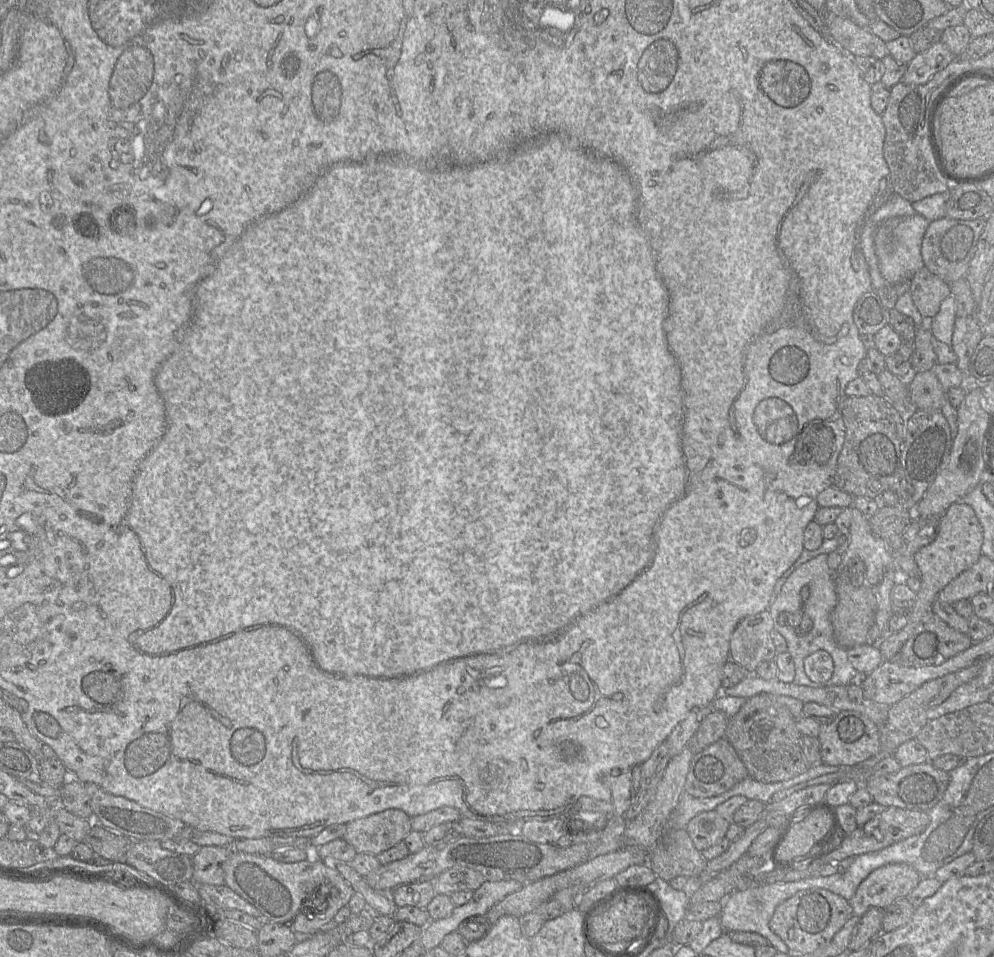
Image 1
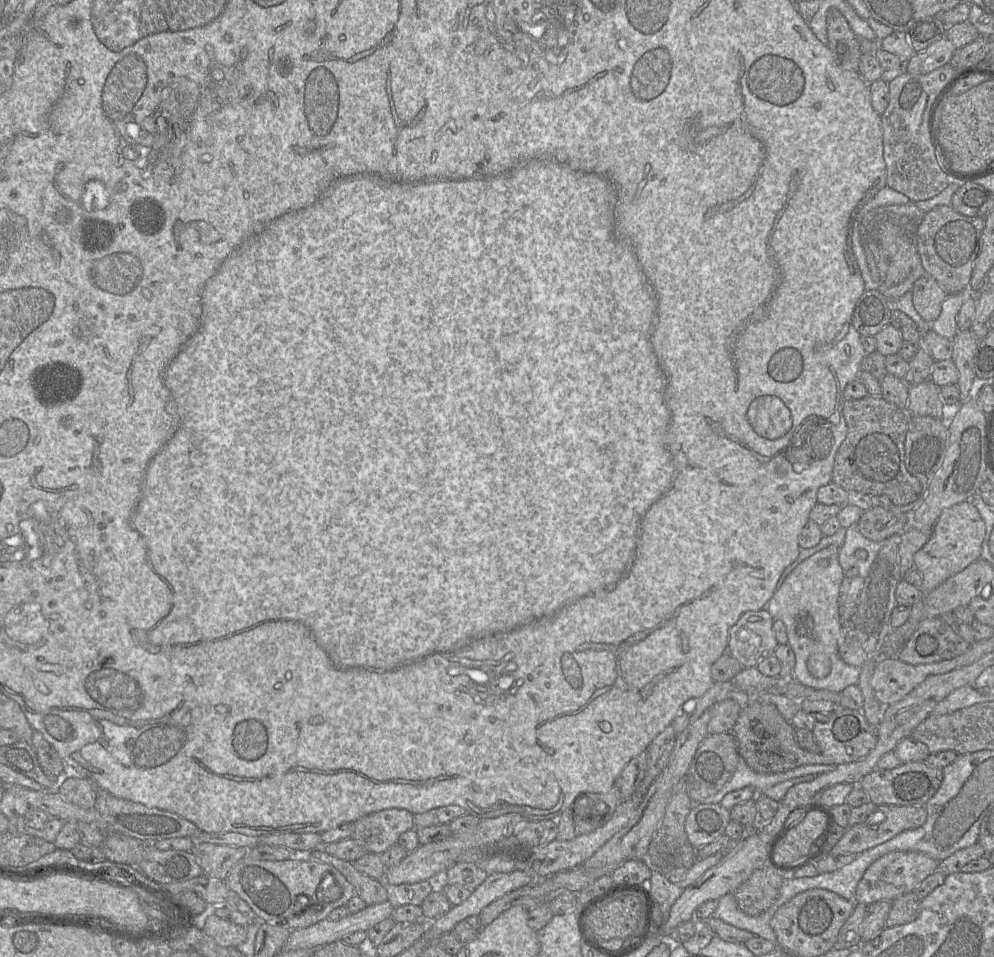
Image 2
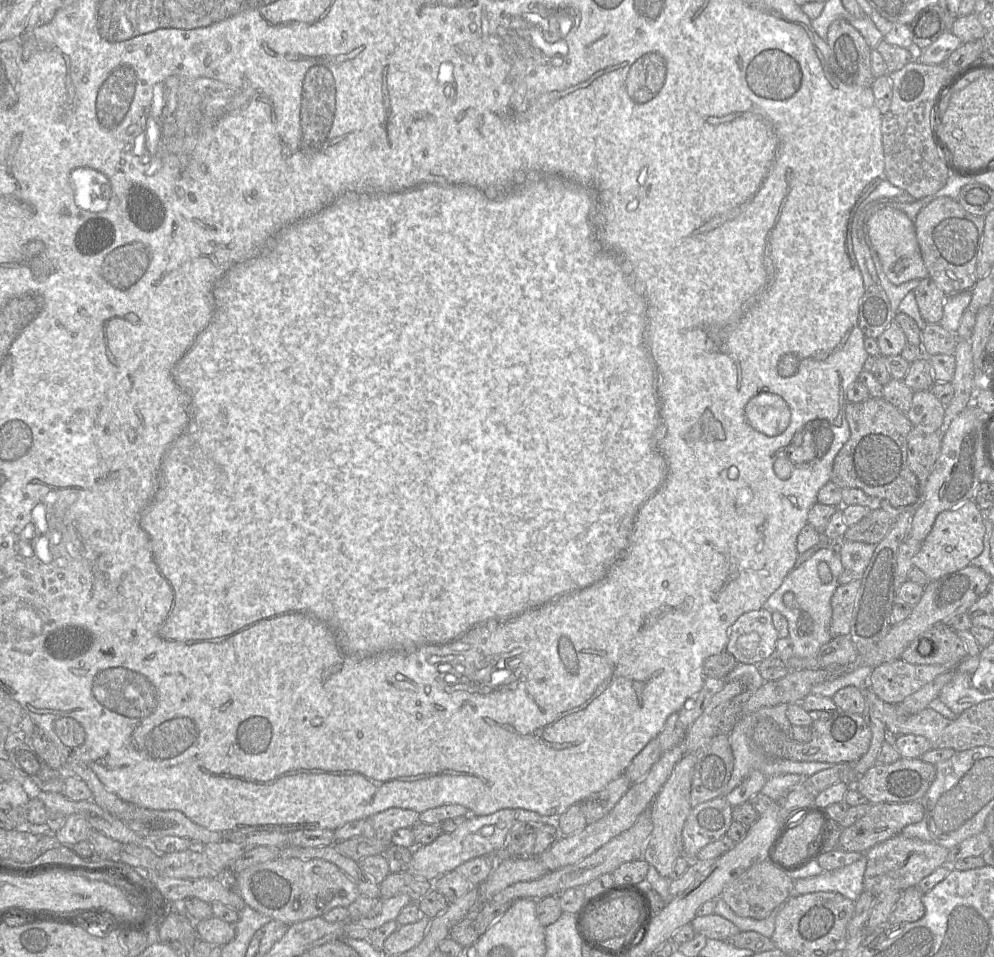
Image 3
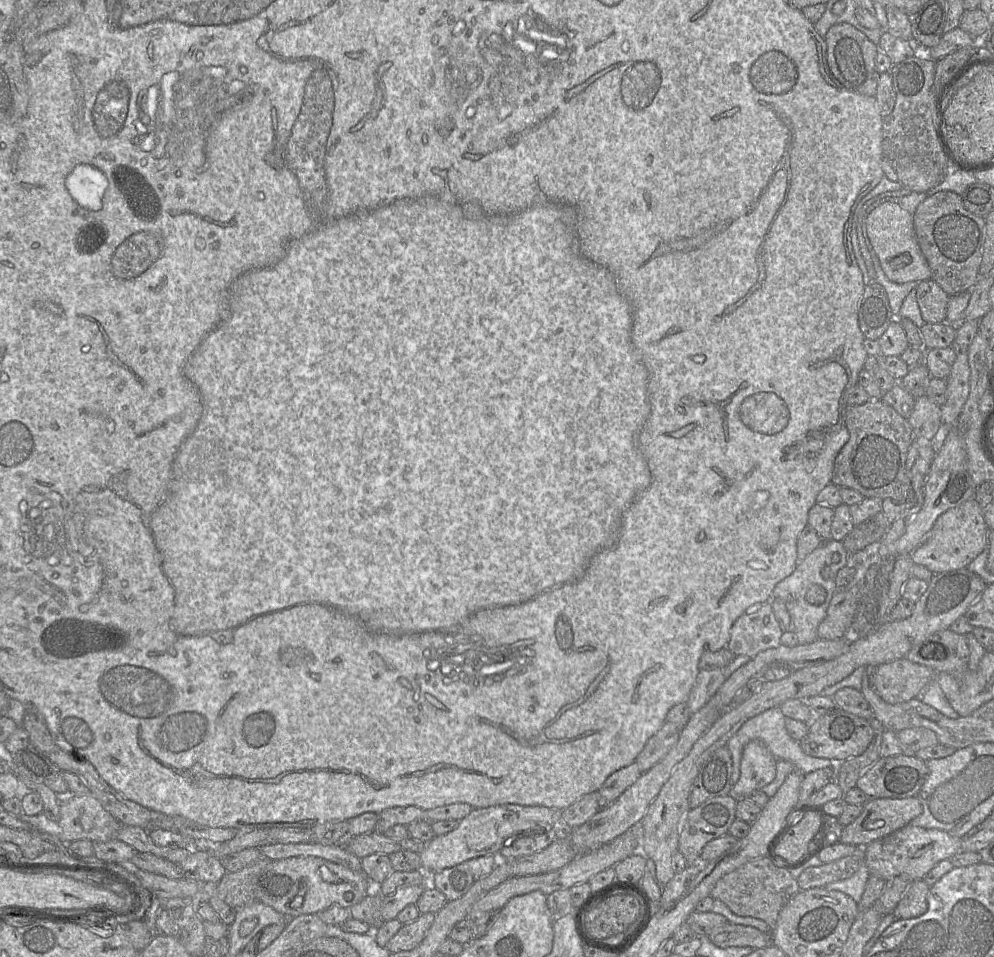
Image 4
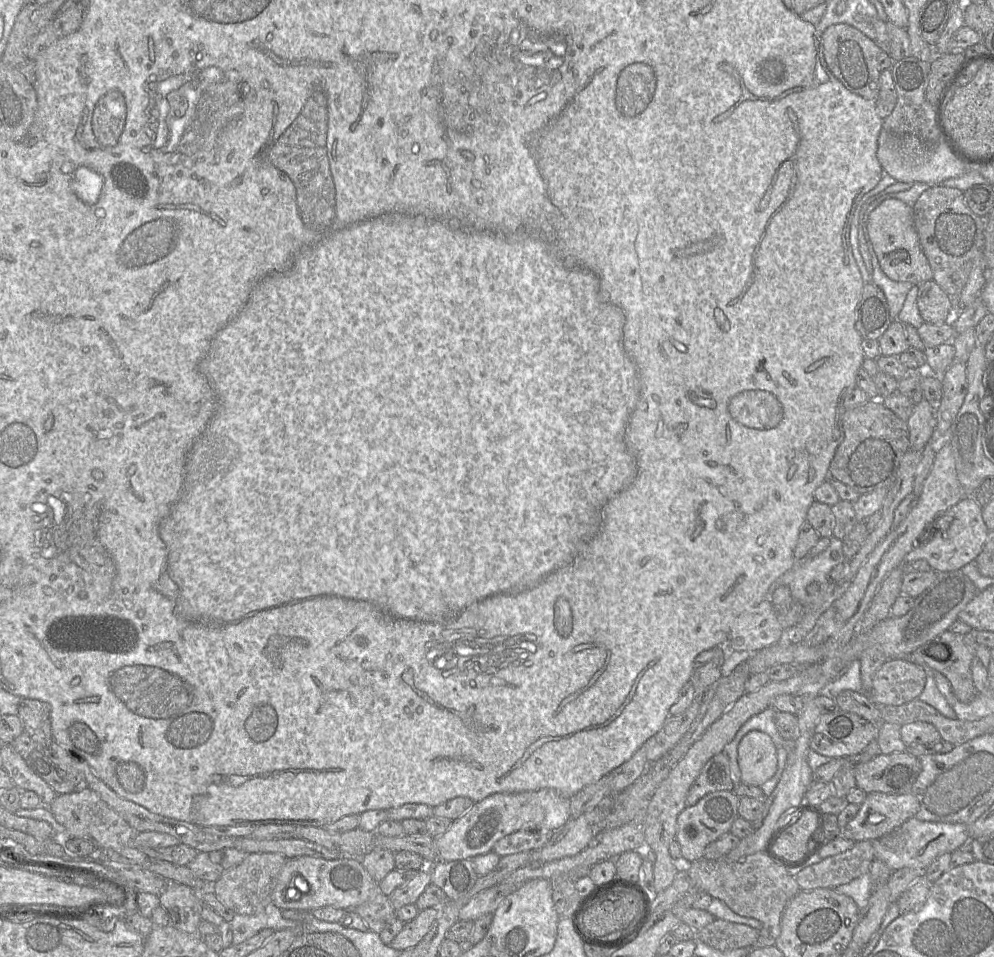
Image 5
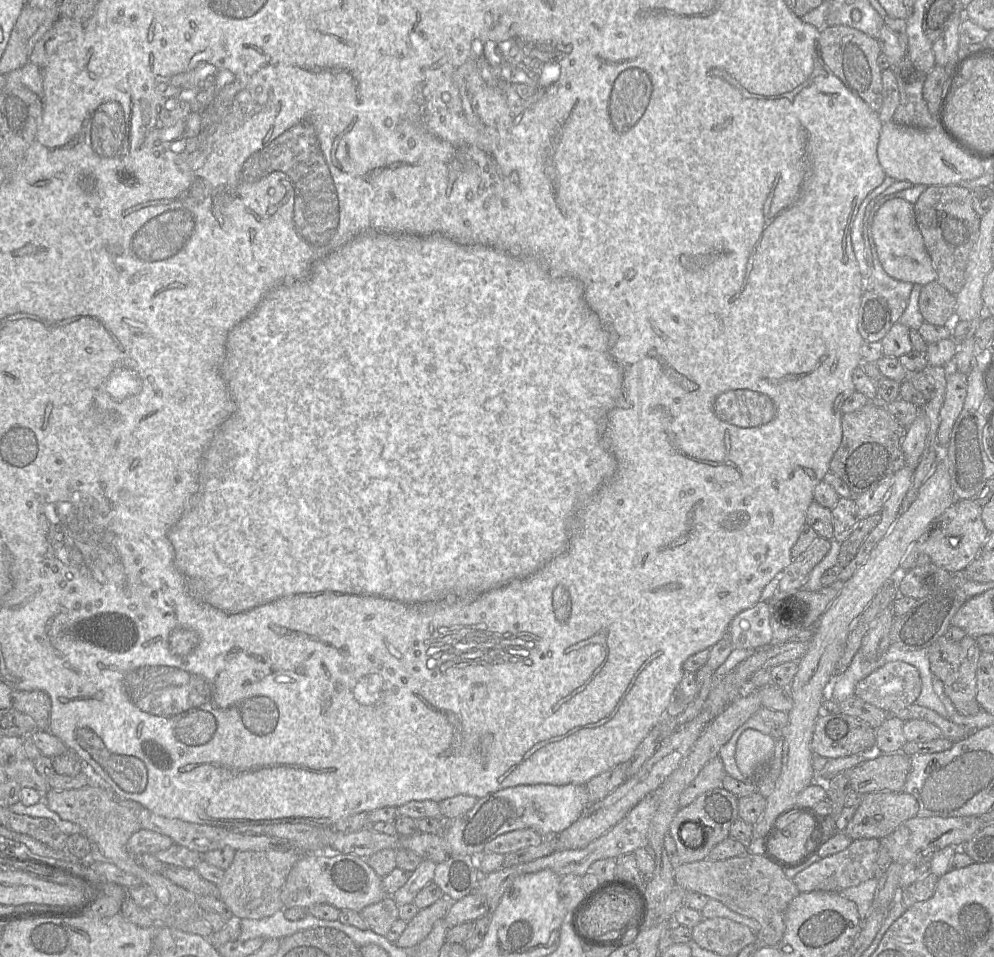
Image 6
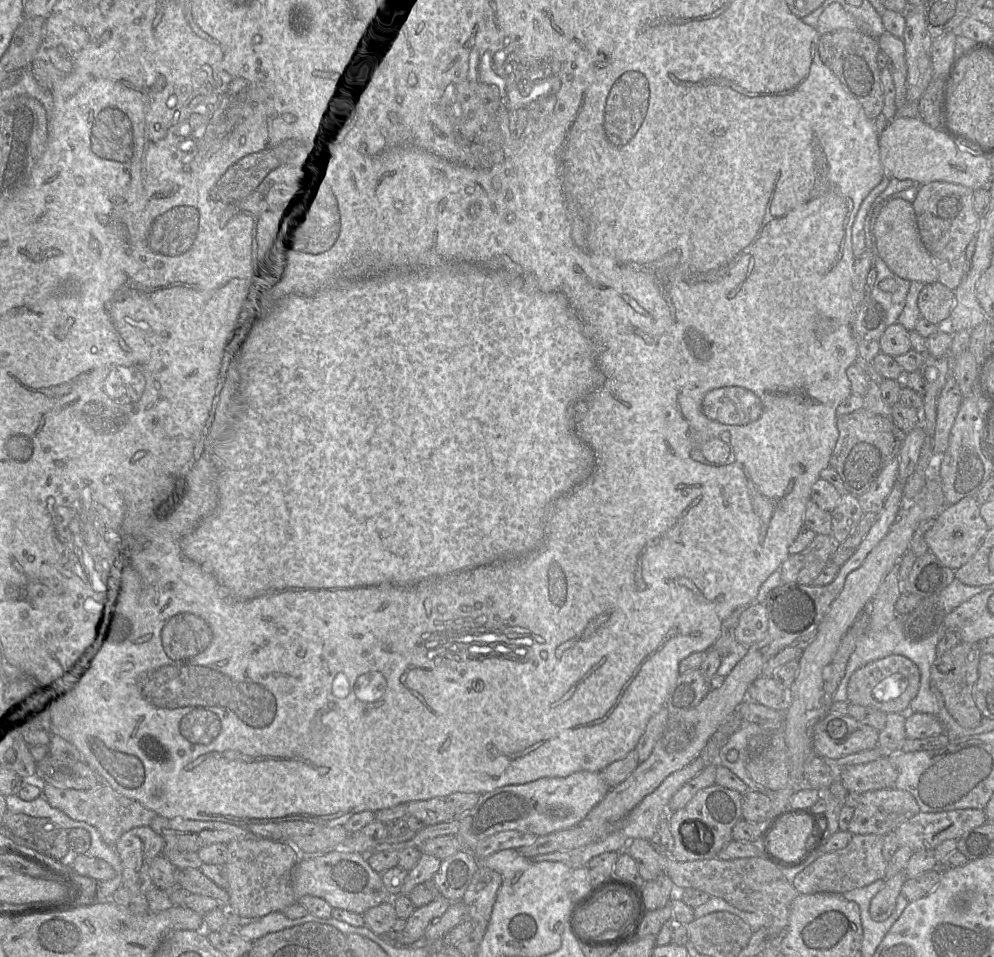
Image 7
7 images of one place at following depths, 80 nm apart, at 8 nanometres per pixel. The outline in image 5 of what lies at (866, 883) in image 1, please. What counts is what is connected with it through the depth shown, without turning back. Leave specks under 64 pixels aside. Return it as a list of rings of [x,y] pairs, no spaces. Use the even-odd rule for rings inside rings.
[[[916,817],[905,821],[891,833],[872,840],[874,858],[885,863],[891,871],[900,868],[914,868],[924,871],[935,859],[945,853],[967,848],[969,825],[962,823],[921,821]]]

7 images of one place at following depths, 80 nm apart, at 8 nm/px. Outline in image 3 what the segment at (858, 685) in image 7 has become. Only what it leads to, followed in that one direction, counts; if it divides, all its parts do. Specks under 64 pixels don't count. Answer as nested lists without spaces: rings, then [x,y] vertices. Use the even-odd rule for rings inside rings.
[[[895,659],[873,668],[869,687],[882,701],[898,705],[937,676],[956,666],[910,664]]]

